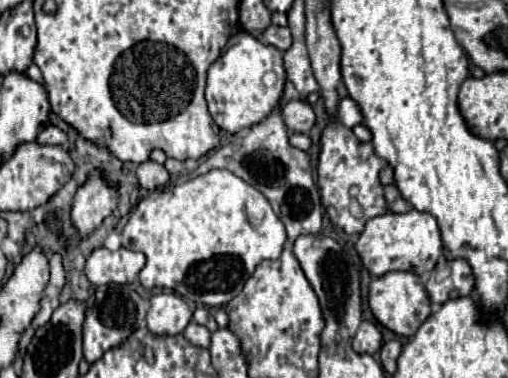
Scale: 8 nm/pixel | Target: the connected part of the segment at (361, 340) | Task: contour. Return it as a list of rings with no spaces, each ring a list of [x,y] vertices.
[[[363,321],[359,325],[357,335],[353,337],[353,351],[373,355],[373,353],[379,351],[379,347],[381,347],[381,333],[379,333],[379,329],[373,323]]]

